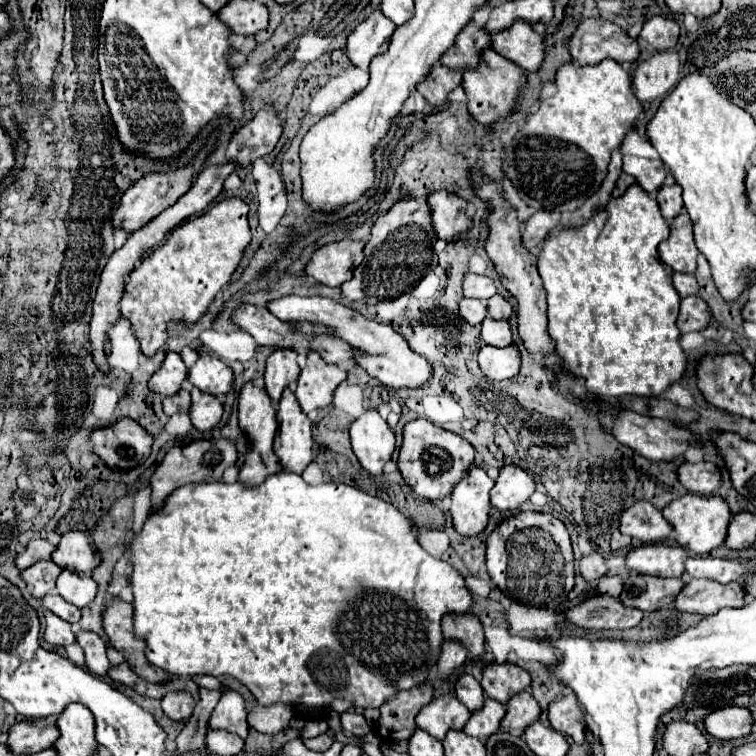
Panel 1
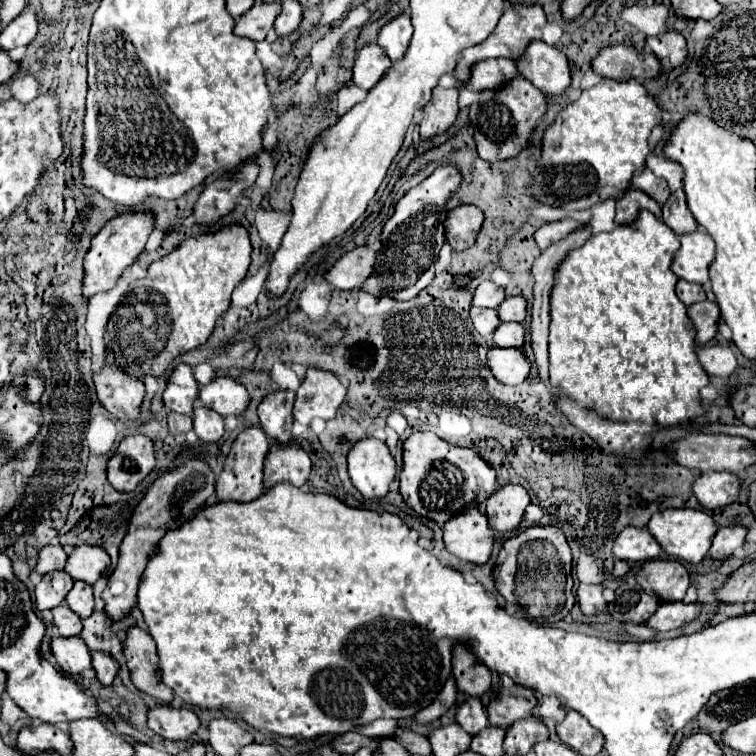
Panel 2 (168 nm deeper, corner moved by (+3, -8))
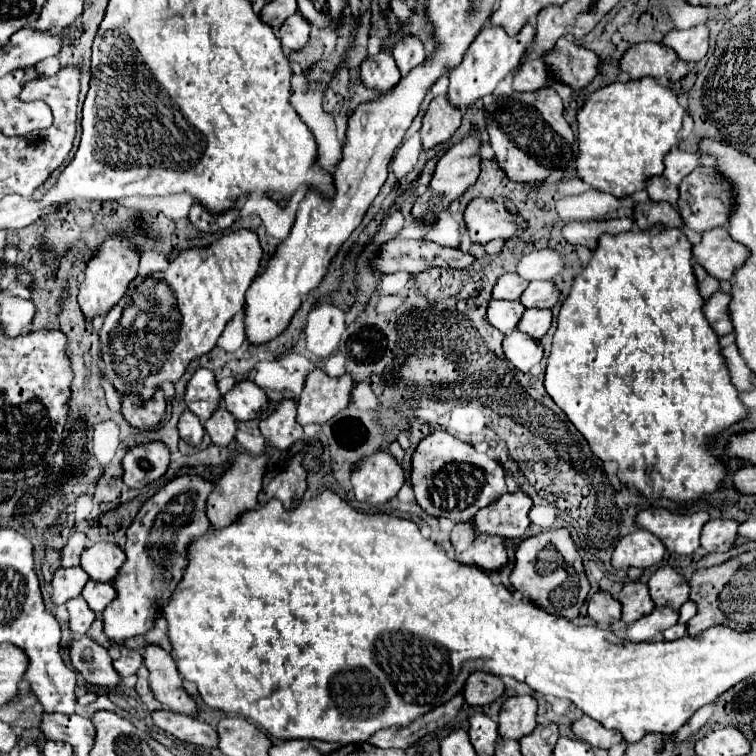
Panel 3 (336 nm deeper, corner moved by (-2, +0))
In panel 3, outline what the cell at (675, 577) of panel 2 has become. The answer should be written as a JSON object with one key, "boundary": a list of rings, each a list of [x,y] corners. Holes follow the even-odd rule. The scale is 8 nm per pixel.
{"boundary":[[[659,568],[647,586],[655,608],[671,608],[679,612],[681,606],[689,600],[689,584],[675,568]]]}

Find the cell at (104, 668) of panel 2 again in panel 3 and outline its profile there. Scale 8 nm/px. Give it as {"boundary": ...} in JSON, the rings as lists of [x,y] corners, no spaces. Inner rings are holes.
{"boundary":[[[121,648],[121,656],[113,662],[113,666],[117,668],[117,672],[121,676],[133,676],[137,674],[137,670],[143,666],[143,656],[139,650],[133,648]]]}

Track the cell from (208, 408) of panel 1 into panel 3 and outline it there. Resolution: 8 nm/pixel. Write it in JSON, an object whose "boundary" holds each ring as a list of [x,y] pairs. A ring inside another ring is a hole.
{"boundary":[[[221,406],[221,410],[217,410],[217,414],[213,414],[213,418],[209,418],[209,422],[205,424],[205,430],[207,430],[213,444],[217,444],[221,448],[227,448],[235,440],[237,420],[233,418],[233,414],[229,414]]]}

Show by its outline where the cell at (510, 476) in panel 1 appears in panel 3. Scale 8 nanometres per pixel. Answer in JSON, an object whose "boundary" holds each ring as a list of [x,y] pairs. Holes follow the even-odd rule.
{"boundary":[[[517,490],[515,494],[503,494],[497,502],[481,508],[473,526],[481,534],[495,534],[501,538],[521,538],[529,528],[529,510],[531,498]]]}

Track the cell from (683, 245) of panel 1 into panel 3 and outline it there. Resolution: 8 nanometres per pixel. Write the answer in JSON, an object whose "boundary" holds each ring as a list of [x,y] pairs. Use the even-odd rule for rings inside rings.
{"boundary":[[[721,226],[703,232],[701,242],[693,246],[693,256],[705,270],[709,270],[709,274],[713,274],[713,278],[729,280],[749,258],[749,248],[735,242],[727,228]]]}

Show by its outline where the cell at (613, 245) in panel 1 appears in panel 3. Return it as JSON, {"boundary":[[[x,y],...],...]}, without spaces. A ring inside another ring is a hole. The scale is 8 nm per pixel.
{"boundary":[[[655,226],[651,232],[631,230],[631,232],[623,232],[623,234],[615,234],[615,236],[613,234],[603,234],[599,238],[599,246],[593,252],[591,262],[575,278],[571,294],[567,296],[567,300],[561,306],[561,312],[559,312],[559,318],[557,318],[557,332],[553,336],[553,350],[551,350],[551,356],[547,360],[547,374],[545,374],[547,394],[567,414],[571,424],[583,434],[583,438],[589,442],[591,452],[599,460],[615,462],[619,466],[617,476],[619,476],[621,484],[639,492],[645,498],[669,498],[681,508],[689,508],[693,502],[701,500],[705,494],[715,492],[723,484],[727,468],[711,452],[711,444],[715,442],[715,438],[723,430],[727,430],[735,422],[741,422],[743,418],[747,418],[747,408],[741,402],[739,392],[731,382],[727,362],[721,356],[719,336],[711,330],[709,322],[703,316],[705,298],[699,294],[691,260],[693,260],[691,244],[685,238],[683,230],[677,230],[677,228]]]}

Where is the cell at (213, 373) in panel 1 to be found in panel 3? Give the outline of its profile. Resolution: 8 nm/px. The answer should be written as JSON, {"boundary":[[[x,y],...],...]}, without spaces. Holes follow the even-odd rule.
{"boundary":[[[243,380],[237,386],[233,386],[233,390],[225,394],[223,402],[225,402],[225,408],[237,420],[261,418],[267,412],[267,408],[269,408],[269,400],[265,396],[265,390],[259,388],[251,380]]]}

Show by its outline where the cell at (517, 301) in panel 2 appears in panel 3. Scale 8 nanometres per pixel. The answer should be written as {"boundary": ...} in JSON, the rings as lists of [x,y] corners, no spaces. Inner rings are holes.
{"boundary":[[[545,280],[545,282],[531,282],[525,294],[521,296],[521,304],[525,308],[553,308],[559,300],[561,292],[555,286],[555,282]]]}

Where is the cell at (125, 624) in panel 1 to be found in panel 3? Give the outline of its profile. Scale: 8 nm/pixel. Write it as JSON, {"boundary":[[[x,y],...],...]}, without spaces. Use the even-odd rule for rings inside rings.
{"boundary":[[[147,646],[143,652],[143,658],[149,670],[149,682],[151,682],[153,696],[163,704],[163,708],[197,718],[199,714],[197,704],[183,688],[183,678],[171,654],[159,646]]]}

